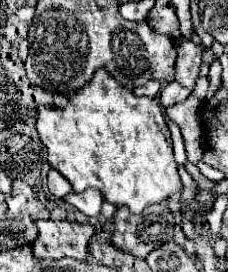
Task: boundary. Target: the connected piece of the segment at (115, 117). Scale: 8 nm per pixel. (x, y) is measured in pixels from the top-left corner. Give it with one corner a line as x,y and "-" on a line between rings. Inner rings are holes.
99,70
93,76
93,82
89,82
85,90
79,90
65,108
49,110
39,106
37,132
41,142
47,146
49,164
71,182
73,192
95,188
107,202
115,206
127,206
133,214
141,214
147,206
159,204
183,190
177,174
177,164
173,160
171,134
159,102
155,102
153,98
135,96
119,82
113,82
113,78
105,74
105,70

